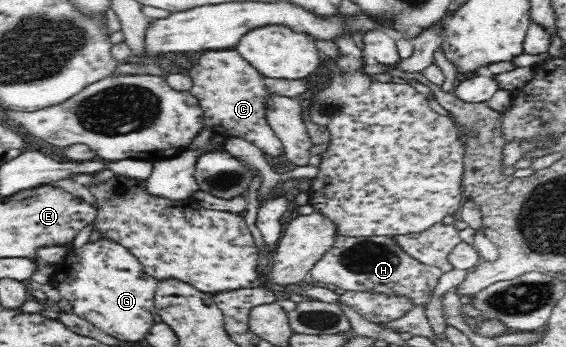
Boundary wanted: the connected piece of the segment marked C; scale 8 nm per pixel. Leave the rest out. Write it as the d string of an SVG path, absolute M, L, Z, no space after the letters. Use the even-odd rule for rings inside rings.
M235 49L206 50L188 69L193 86L189 90L204 110L204 125L218 136L242 137L264 154L278 156L284 151L280 138L265 118L265 101L270 95L263 75Z

